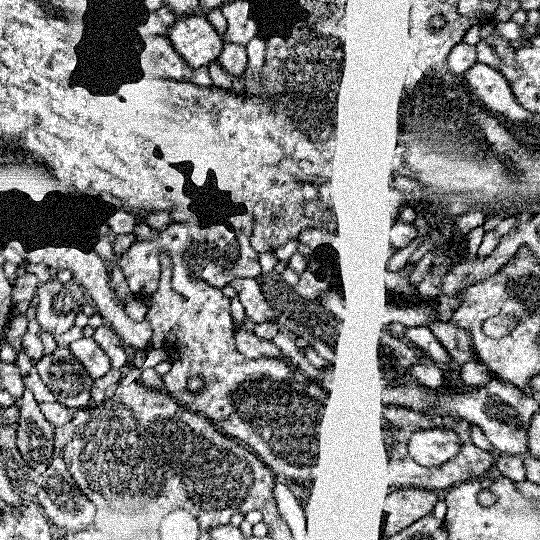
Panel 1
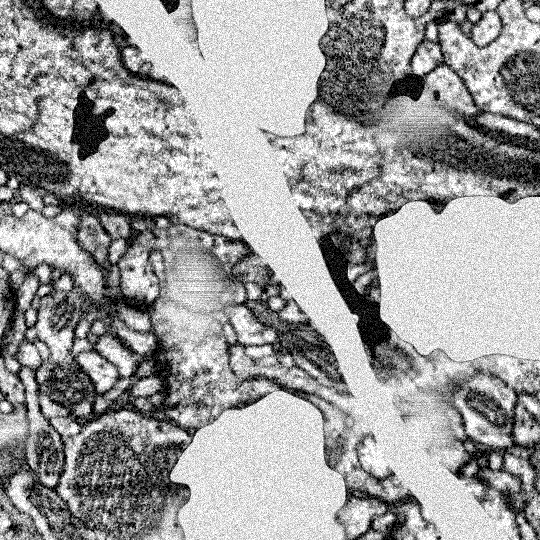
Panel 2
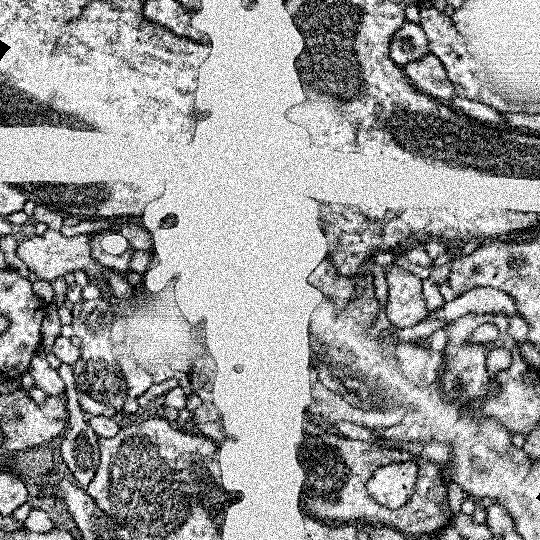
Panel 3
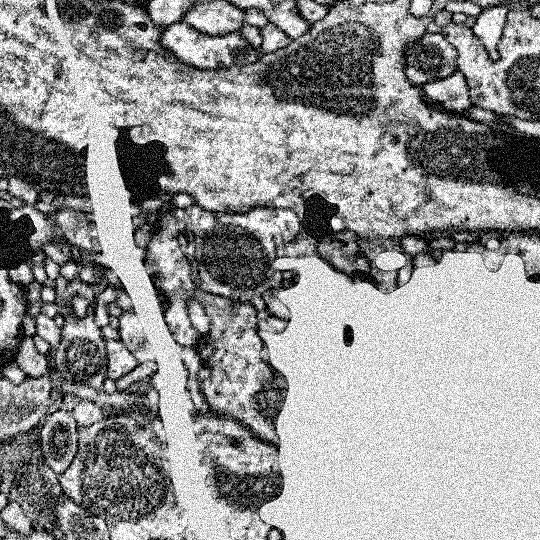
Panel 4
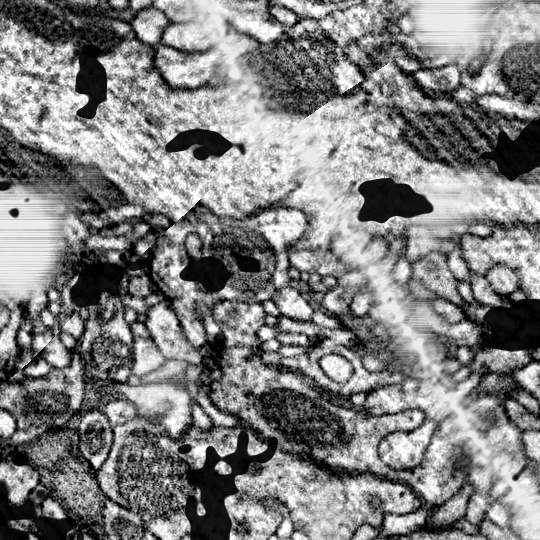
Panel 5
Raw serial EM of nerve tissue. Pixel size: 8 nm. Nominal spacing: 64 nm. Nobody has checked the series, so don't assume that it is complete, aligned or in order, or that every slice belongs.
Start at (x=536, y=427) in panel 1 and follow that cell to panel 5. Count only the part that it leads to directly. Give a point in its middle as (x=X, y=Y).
(x=520, y=416)

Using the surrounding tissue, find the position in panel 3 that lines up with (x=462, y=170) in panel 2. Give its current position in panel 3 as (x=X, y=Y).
(x=443, y=157)

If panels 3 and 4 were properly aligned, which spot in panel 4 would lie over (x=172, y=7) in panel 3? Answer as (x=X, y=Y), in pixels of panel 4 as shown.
(x=188, y=37)

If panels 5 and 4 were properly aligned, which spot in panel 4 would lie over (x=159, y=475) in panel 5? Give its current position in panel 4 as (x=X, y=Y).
(x=125, y=480)

